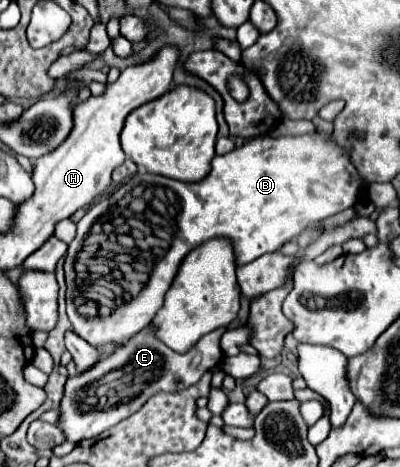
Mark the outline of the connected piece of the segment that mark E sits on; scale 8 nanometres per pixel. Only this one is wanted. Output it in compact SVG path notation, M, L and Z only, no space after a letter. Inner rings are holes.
M148 325L132 339L128 339L120 349L112 355L104 357L92 373L84 373L84 377L70 377L66 383L66 393L60 403L62 417L60 429L66 433L66 439L72 443L92 439L102 431L114 427L124 421L132 413L136 413L152 395L168 389L186 389L200 381L200 377L222 361L220 337L226 329L220 327L208 335L204 335L192 349L186 353L176 353L166 347L158 337L156 329Z

